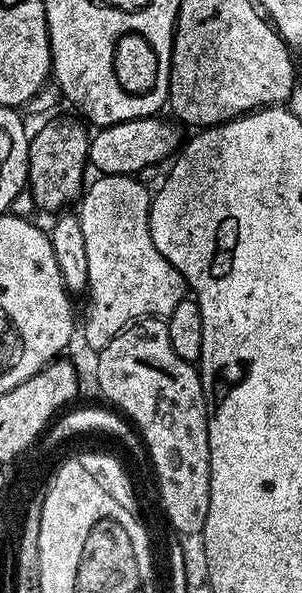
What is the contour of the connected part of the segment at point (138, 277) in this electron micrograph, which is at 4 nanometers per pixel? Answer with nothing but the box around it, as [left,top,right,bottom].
[77,175,186,351]

